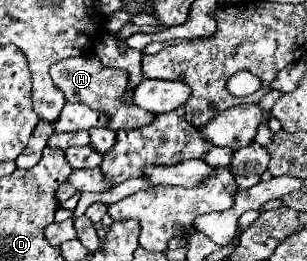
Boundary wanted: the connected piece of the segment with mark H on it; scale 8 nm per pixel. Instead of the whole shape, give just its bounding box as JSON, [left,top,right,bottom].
[50,55,154,129]

